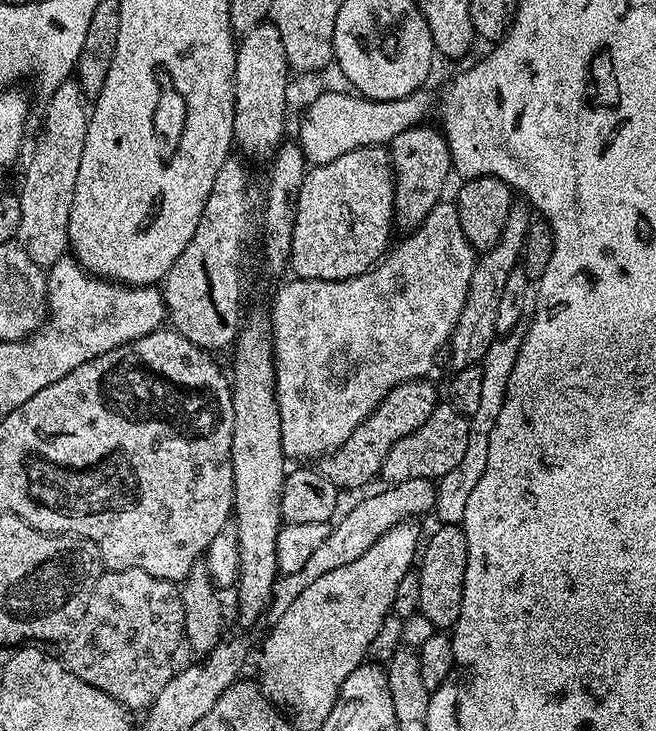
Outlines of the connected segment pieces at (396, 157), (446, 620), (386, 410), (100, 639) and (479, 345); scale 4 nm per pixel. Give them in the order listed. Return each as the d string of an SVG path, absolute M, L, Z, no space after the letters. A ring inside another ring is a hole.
M428 122L415 124L413 128L402 130L402 134L398 134L392 139L390 145L390 155L392 157L392 185L394 186L394 224L397 229L401 228L401 233L407 234L414 229L426 218L426 214L430 214L430 210L434 210L434 206L441 203L444 187L448 184L448 175L453 175L454 169L452 159L450 158L450 150L448 144L444 141L444 133L439 127L428 125Z
M440 524L437 529L429 540L427 537L422 548L422 555L418 560L421 584L418 612L426 618L430 618L430 622L436 629L448 630L455 625L462 610L462 590L468 561L468 543L460 524Z
M421 378L402 382L394 386L382 398L382 402L370 413L369 416L352 431L346 438L346 442L340 448L334 448L328 455L319 461L319 471L323 472L330 482L336 484L337 489L360 488L363 484L368 484L373 479L379 477L380 467L390 452L390 446L406 434L418 430L426 418L436 409L438 397L436 397L436 388L431 384L431 379Z
M137 568L117 572L104 570L90 594L84 616L63 645L62 663L70 670L70 674L102 690L102 694L110 694L110 698L114 698L114 702L118 702L123 708L147 710L158 698L166 682L172 680L174 650L178 650L183 638L182 598L179 587L173 581L154 578L154 574L146 574L146 570Z
M513 203L512 209L506 214L506 226L502 226L502 238L494 242L482 253L479 253L476 265L470 278L470 286L466 294L466 302L458 314L456 329L452 331L450 352L457 361L457 365L475 364L483 361L493 340L497 339L495 322L498 317L498 302L502 296L506 278L521 261L522 246L526 238L526 230L530 223L530 208L527 203Z

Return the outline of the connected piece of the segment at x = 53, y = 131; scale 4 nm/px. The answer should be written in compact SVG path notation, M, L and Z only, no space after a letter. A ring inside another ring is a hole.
M69 78L47 97L48 109L44 112L44 133L28 160L28 169L24 172L24 185L18 188L22 202L22 226L18 226L18 243L26 254L41 270L47 270L51 264L58 262L69 251L68 223L70 222L70 206L74 202L74 182L78 182L78 165L82 163L82 150L86 142L89 109L84 108L86 97L75 79Z

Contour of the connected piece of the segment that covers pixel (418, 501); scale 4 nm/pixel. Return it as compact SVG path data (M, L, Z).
M410 481L403 489L404 501L400 504L401 489L396 486L388 486L385 487L385 492L376 492L373 496L366 497L361 504L354 505L344 517L341 515L327 529L329 532L326 532L321 543L313 550L300 570L277 575L276 584L272 587L272 597L266 608L266 616L267 618L269 616L269 621L280 620L282 614L286 614L286 610L290 610L290 602L294 602L294 598L298 598L298 594L302 594L302 590L306 590L306 586L310 586L310 582L315 582L318 578L322 578L322 574L326 574L338 566L346 566L346 562L354 562L354 558L366 554L366 550L370 550L370 546L374 546L374 542L378 542L378 538L382 538L382 534L390 531L395 524L401 523L400 508L404 512L422 511L424 499L427 496L429 499L430 496L429 489L427 492L424 488L427 487L421 481Z

